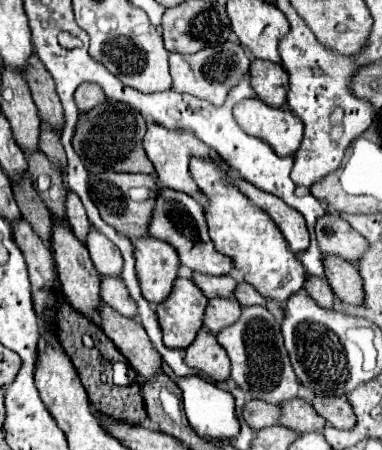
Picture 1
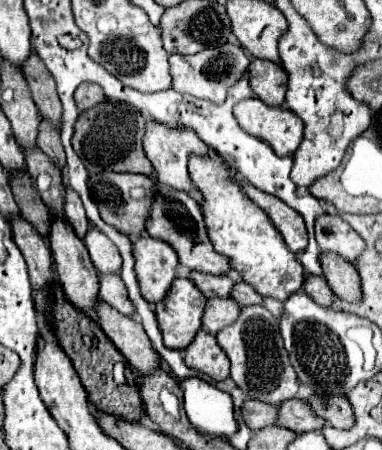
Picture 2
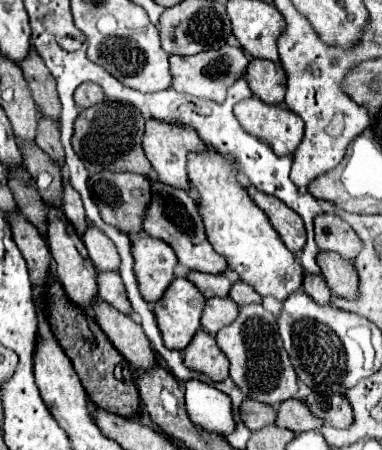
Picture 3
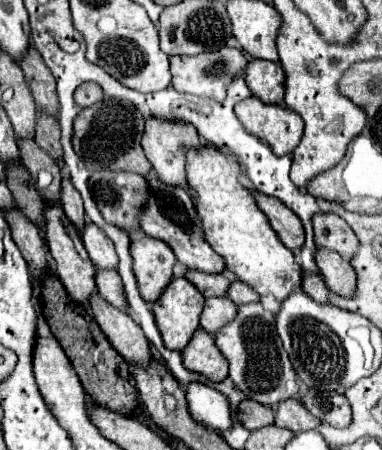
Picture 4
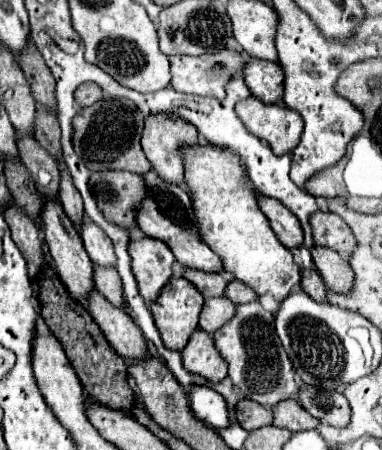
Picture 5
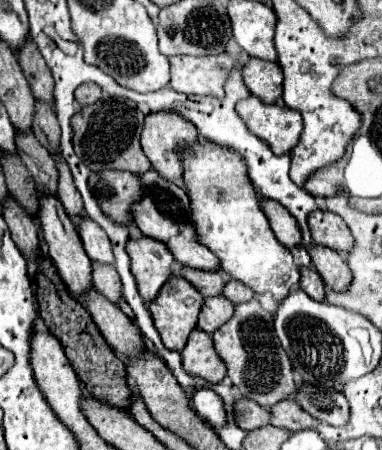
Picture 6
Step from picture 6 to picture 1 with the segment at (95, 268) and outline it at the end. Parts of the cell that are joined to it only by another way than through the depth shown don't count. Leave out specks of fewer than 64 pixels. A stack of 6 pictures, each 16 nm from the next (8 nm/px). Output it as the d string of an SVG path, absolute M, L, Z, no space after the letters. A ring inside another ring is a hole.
M102 276L102 300L126 318L136 316L136 304L128 300L128 290L124 288L124 282L120 278Z

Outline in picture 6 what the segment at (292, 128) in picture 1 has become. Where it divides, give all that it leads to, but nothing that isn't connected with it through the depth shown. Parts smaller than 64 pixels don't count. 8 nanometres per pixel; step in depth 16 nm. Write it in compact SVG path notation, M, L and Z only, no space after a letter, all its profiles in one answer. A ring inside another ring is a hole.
M248 96L236 104L236 112L252 134L268 142L276 156L290 154L300 142L302 116L296 110L282 108L282 104L264 104L256 96Z

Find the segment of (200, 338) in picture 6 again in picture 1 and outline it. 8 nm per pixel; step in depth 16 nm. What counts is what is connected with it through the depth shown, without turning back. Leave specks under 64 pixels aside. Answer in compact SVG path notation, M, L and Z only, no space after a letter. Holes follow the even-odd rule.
M200 330L196 340L186 348L186 364L206 372L214 380L226 380L230 376L230 360L216 336L208 330Z

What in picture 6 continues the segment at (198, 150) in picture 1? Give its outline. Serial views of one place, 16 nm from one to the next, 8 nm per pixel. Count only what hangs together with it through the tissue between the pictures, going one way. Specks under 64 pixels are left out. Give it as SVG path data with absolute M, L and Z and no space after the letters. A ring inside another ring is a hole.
M174 112L146 116L142 130L142 150L152 162L152 168L168 182L182 186L182 162L178 146L194 144L196 140L196 126Z

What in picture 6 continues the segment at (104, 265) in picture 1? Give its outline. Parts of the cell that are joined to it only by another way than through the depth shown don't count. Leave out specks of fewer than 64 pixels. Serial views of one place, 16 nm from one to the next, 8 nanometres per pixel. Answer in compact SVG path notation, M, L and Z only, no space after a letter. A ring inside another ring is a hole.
M84 216L84 220L80 220L78 234L80 234L86 254L90 256L92 262L98 262L98 264L114 264L116 262L112 242L108 240L108 236L104 236L104 230L98 224L94 224L94 220L88 220Z

